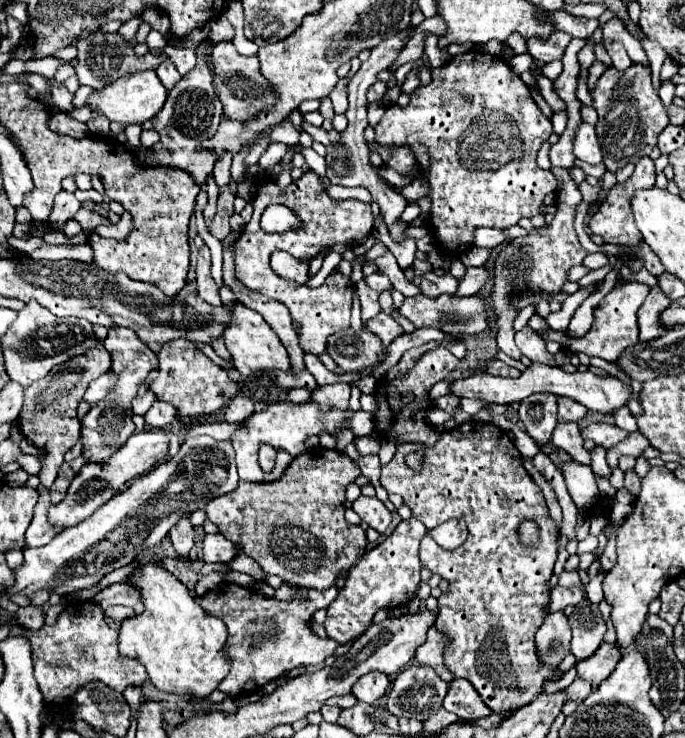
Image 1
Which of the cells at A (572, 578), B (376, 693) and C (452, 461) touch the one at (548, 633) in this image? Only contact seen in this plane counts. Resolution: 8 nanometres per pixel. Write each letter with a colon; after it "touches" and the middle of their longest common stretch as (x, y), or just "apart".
A: apart
B: apart
C: touches (535, 647)

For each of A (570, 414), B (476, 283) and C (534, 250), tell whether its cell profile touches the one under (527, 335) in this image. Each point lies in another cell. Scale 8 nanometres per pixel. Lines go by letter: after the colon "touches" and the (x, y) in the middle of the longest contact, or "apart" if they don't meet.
A: apart
B: apart
C: touches (516, 344)

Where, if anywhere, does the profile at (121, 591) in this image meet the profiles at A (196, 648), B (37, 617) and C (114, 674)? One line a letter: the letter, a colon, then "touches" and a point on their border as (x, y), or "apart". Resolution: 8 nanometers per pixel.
A: touches (139, 596)
B: apart
C: touches (96, 604)

